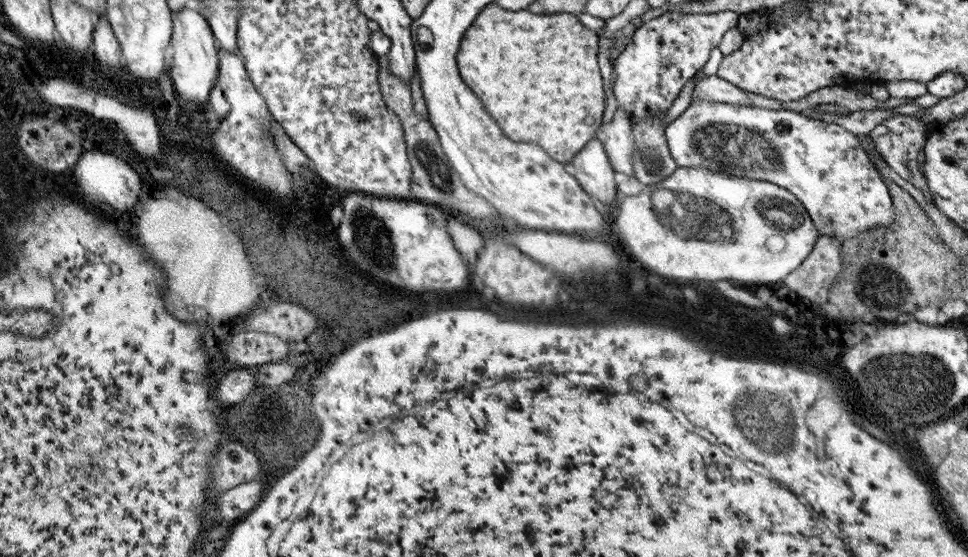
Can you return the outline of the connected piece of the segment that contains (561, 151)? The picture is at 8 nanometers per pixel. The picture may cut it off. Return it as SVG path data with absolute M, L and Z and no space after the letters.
M492 1L478 13L474 22L472 22L468 30L464 33L457 54L457 65L462 80L483 102L486 112L500 125L502 132L510 140L539 144L548 153L548 156L551 156L554 160L570 164L575 154L579 153L592 137L596 137L599 126L602 124L601 118L602 114L604 114L605 92L604 82L599 71L600 67L596 60L599 37L600 35L582 25L575 14L561 12L553 13L552 15L537 15L528 9L512 12Z

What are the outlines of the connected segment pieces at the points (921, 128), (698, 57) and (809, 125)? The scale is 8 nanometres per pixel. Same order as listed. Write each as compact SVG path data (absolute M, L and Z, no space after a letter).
M898 114L897 116L888 116L876 128L869 132L869 136L875 143L877 152L887 162L888 166L899 174L906 182L914 184L919 188L929 203L933 203L933 197L928 195L929 184L926 177L920 172L918 167L918 154L925 145L928 125L916 119L916 117L907 117Z
M677 9L664 11L663 15L648 20L641 27L635 29L627 47L613 62L614 81L613 94L617 100L618 110L626 118L646 118L668 111L675 98L678 98L684 84L690 80L698 70L702 69L710 56L710 50L716 48L725 32L737 26L739 13L720 11L712 15L685 15Z
M693 98L688 108L680 114L671 124L665 127L665 137L671 157L676 161L678 167L704 167L716 170L719 173L728 173L737 178L748 177L749 179L760 179L774 183L786 190L789 190L804 206L818 232L822 235L836 237L840 240L851 239L864 232L874 230L876 226L884 224L890 226L894 222L894 211L891 194L888 192L887 184L884 184L882 174L878 167L869 159L868 153L863 149L862 141L856 135L832 122L824 122L820 119L813 119L802 116L800 113L786 110L773 110L772 108L759 108L755 105L739 105L726 103L713 103L711 100L700 100Z

